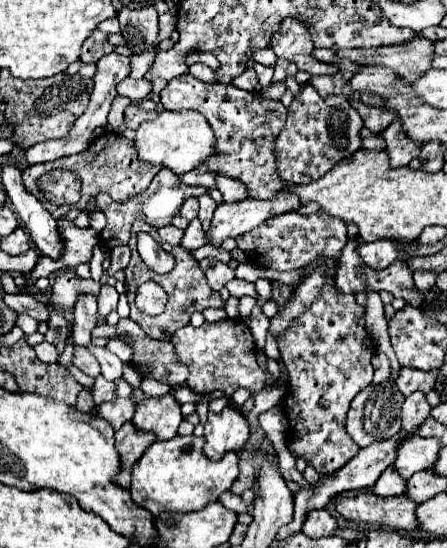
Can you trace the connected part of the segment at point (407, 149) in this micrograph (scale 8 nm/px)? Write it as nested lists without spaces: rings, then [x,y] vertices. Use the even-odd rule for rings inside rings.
[[[399,117],[381,133],[381,137],[385,137],[385,141],[387,141],[387,151],[389,151],[393,167],[409,165],[415,157],[419,157],[421,147],[423,147],[423,143],[407,137],[407,133],[401,129]]]

